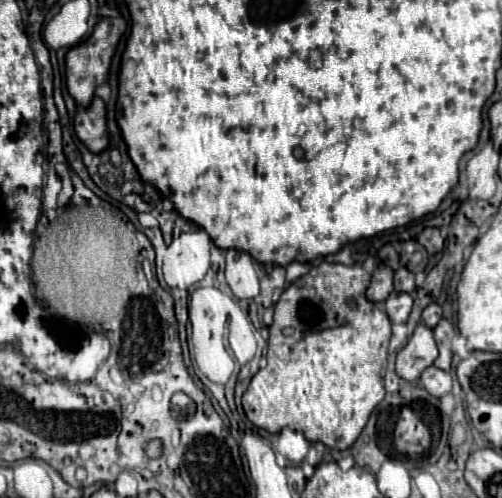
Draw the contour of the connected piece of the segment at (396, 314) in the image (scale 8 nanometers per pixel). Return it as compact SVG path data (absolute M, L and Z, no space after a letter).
M391 292L389 298L383 302L383 308L393 324L405 322L409 318L411 306L413 306L413 298L405 292Z

